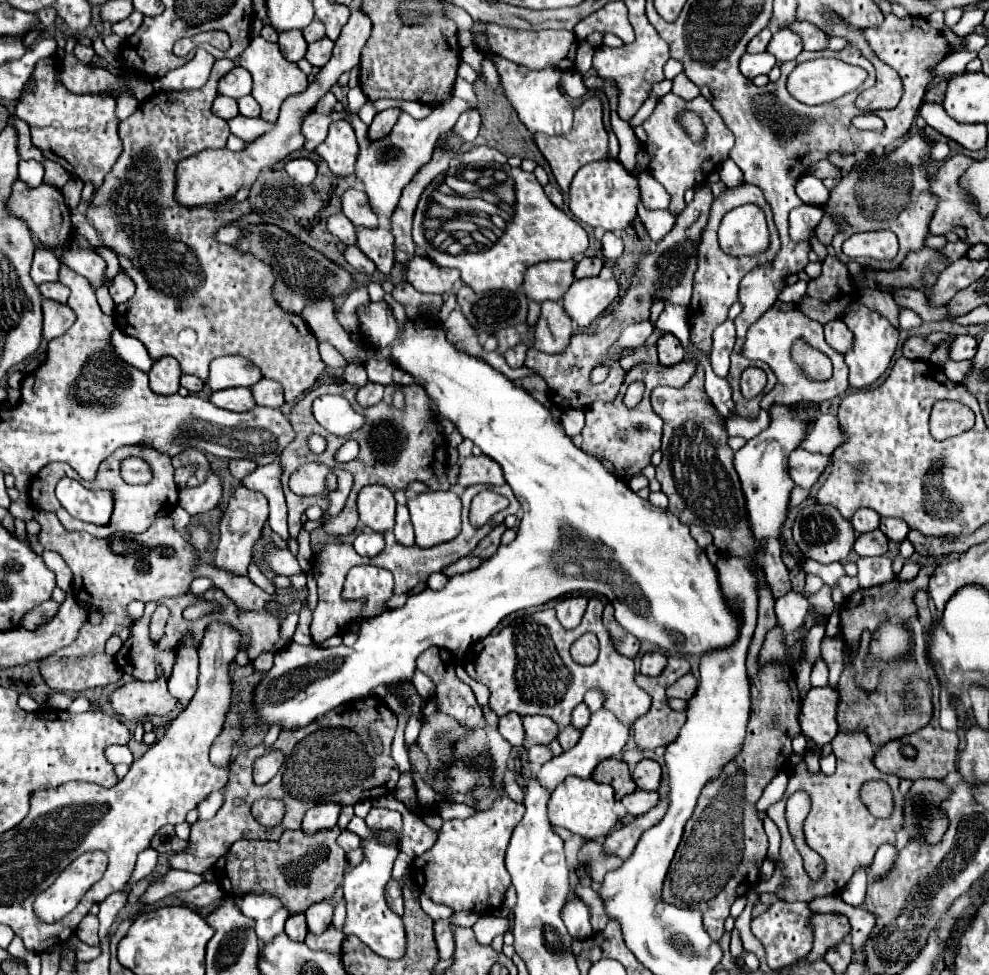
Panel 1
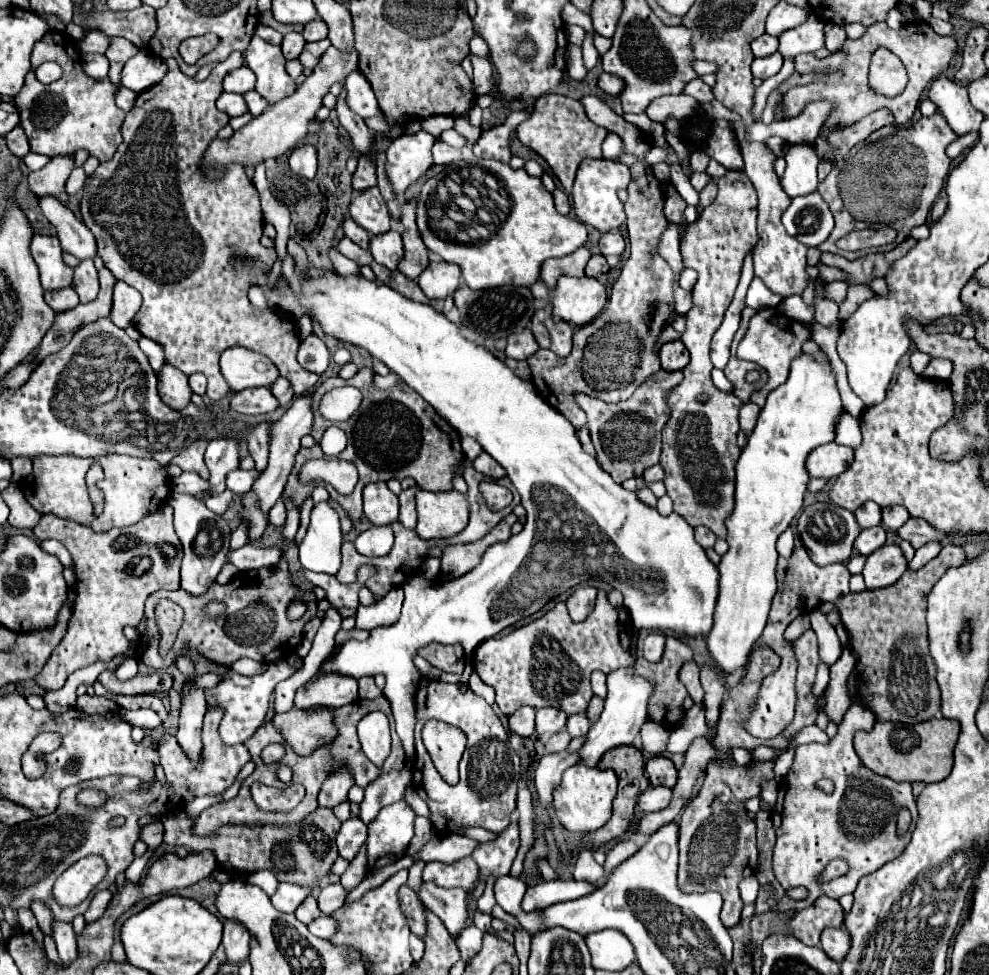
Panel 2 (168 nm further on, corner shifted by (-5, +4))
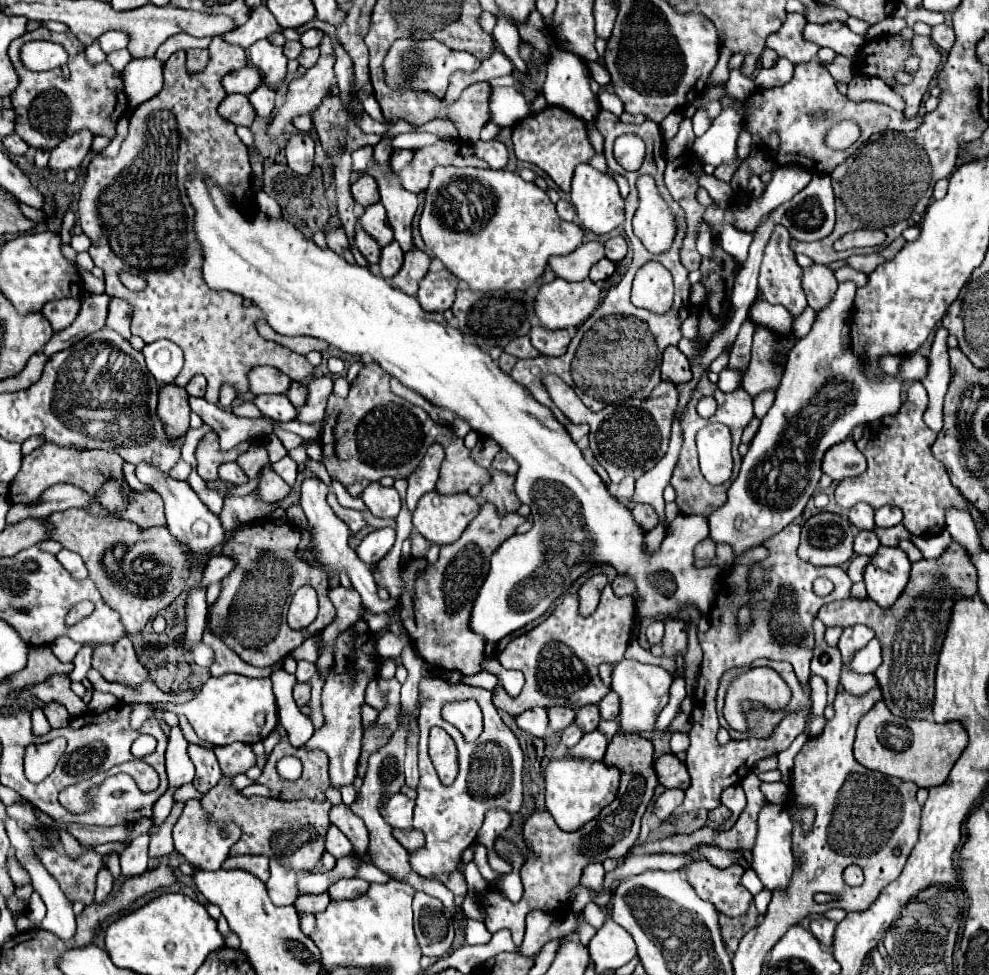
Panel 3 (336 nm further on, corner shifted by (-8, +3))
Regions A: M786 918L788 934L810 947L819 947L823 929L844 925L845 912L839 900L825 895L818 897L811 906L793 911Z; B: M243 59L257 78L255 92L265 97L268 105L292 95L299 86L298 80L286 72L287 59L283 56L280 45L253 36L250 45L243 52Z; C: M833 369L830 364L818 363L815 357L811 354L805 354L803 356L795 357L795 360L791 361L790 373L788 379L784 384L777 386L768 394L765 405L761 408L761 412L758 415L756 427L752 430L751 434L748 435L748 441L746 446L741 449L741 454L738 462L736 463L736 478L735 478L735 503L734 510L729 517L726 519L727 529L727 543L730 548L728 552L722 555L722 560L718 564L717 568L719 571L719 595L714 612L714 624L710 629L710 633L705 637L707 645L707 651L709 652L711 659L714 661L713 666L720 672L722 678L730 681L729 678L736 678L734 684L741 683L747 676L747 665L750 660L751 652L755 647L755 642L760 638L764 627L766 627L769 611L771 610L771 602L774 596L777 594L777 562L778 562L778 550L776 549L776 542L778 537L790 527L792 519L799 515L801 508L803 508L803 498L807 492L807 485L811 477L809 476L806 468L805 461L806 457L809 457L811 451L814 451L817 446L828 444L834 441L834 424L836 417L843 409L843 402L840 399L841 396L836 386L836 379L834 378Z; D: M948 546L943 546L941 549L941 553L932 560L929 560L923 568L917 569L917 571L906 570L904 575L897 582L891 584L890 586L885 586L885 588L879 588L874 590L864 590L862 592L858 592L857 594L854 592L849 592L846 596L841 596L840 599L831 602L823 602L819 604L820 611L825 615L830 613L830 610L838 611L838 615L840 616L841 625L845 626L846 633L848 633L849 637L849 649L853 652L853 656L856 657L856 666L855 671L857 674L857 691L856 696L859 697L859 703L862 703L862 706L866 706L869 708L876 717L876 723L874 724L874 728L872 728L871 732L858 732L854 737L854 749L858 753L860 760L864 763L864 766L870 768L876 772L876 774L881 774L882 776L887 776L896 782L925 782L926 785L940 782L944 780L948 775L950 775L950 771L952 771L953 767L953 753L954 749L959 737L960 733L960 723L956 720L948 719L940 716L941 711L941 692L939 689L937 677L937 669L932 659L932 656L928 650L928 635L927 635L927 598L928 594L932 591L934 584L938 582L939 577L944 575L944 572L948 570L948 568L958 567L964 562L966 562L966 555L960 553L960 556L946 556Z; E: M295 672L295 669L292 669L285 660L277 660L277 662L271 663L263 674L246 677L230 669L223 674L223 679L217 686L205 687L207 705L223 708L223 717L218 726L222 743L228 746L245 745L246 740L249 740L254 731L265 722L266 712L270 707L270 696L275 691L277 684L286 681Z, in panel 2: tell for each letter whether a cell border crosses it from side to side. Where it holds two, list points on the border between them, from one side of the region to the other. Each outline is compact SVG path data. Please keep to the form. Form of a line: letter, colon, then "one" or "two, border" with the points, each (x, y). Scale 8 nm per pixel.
A: one
B: one
C: one
D: two, border (939, 716), (937, 715), (912, 724), (877, 721)
E: one

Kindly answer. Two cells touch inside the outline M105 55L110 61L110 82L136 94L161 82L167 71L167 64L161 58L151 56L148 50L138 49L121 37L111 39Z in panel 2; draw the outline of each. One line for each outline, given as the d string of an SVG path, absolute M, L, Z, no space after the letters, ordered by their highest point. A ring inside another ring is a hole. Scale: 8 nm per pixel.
M113 37L110 41L108 49L106 49L106 58L109 64L109 79L117 88L121 86L122 70L126 62L140 52L137 46L133 45L129 40L121 37Z
M146 49L126 62L122 70L122 88L141 94L161 82L167 71L167 64L161 58L151 56Z

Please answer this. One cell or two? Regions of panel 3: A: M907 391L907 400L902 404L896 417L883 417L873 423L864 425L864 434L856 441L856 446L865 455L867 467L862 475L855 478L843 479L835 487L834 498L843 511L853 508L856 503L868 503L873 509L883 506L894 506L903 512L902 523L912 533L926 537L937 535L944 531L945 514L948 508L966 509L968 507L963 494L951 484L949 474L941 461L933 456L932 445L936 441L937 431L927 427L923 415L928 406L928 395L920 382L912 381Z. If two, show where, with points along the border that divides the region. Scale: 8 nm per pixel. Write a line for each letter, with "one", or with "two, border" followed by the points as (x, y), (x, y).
A: one

